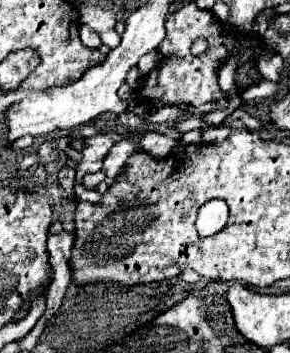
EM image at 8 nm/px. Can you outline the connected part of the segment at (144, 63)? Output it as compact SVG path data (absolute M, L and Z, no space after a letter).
M154 50L142 56L137 63L137 67L141 73L147 74L151 69L156 67L160 60L161 55L157 50Z

